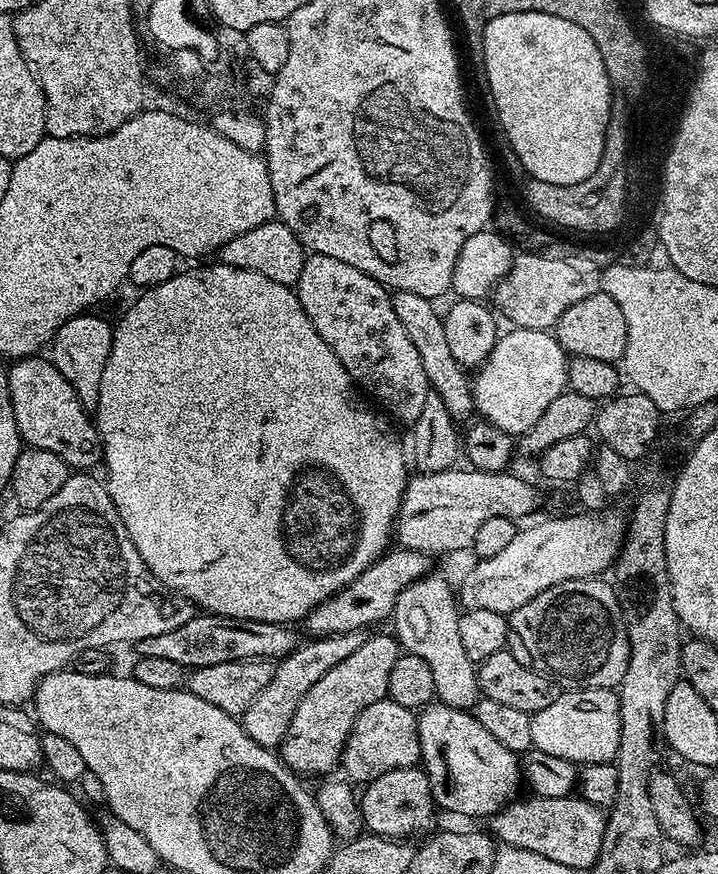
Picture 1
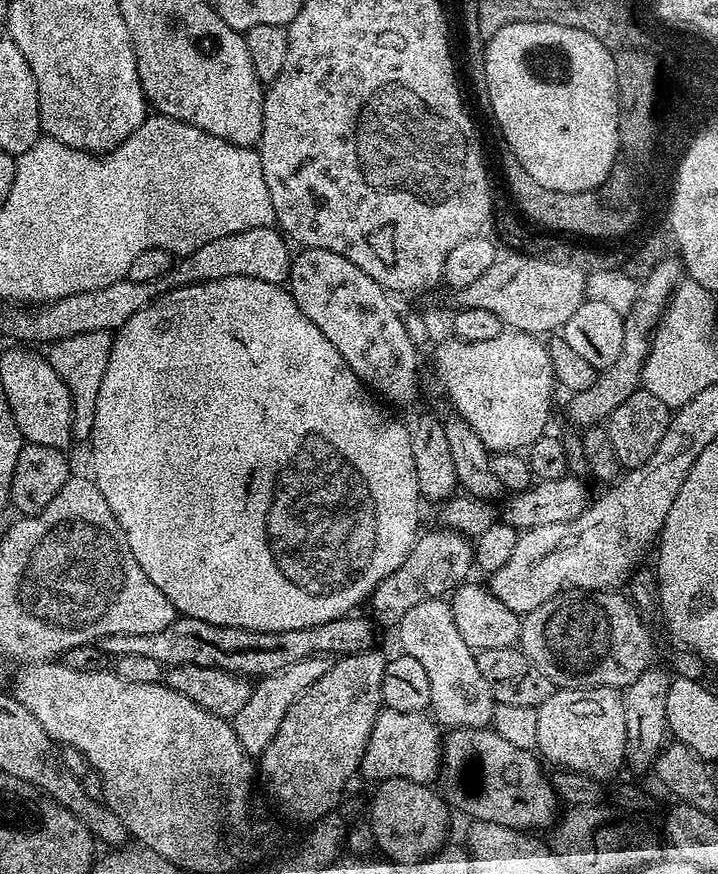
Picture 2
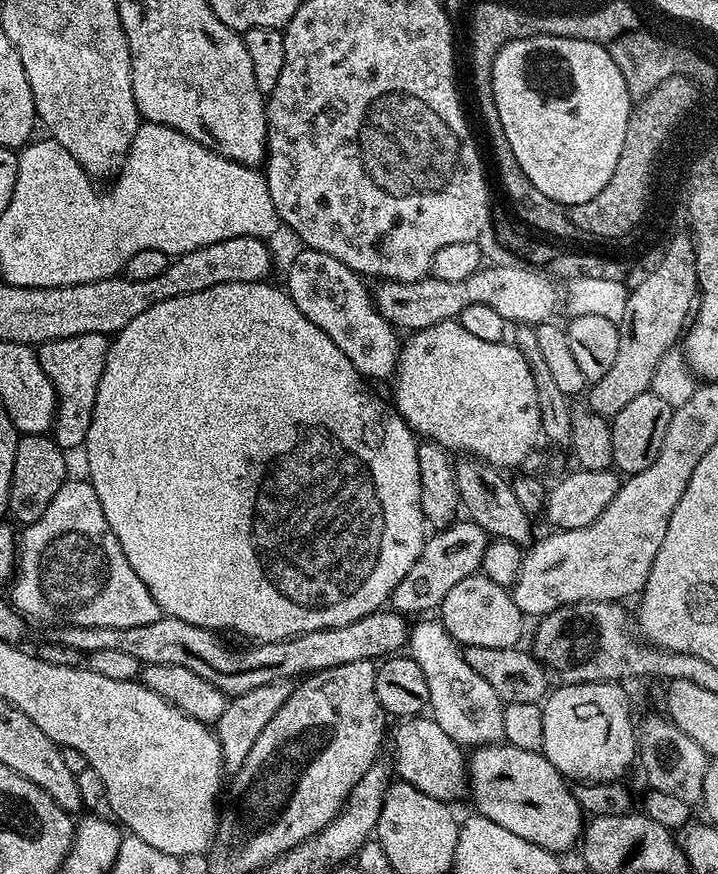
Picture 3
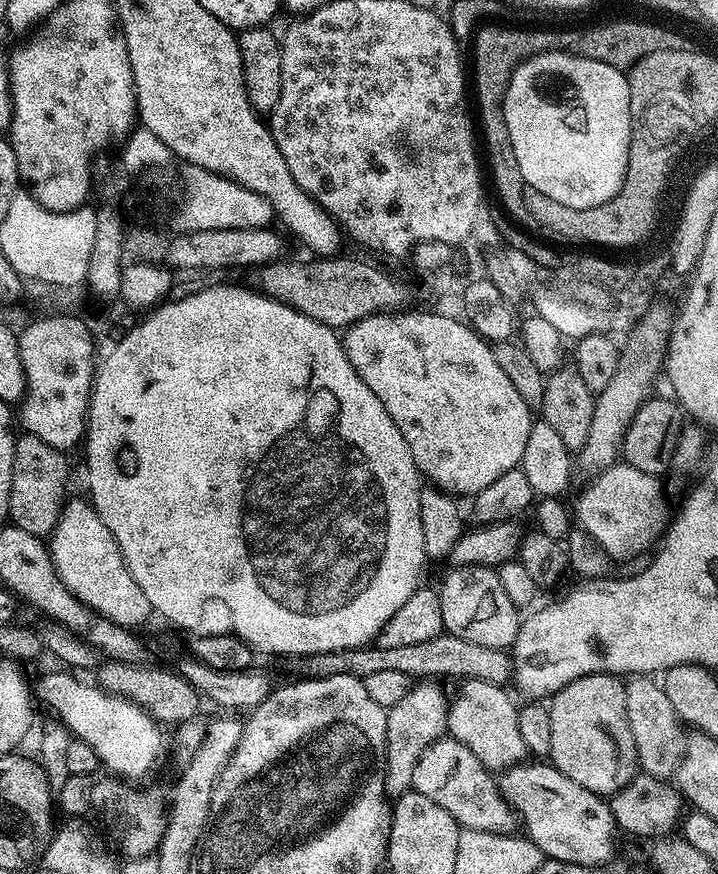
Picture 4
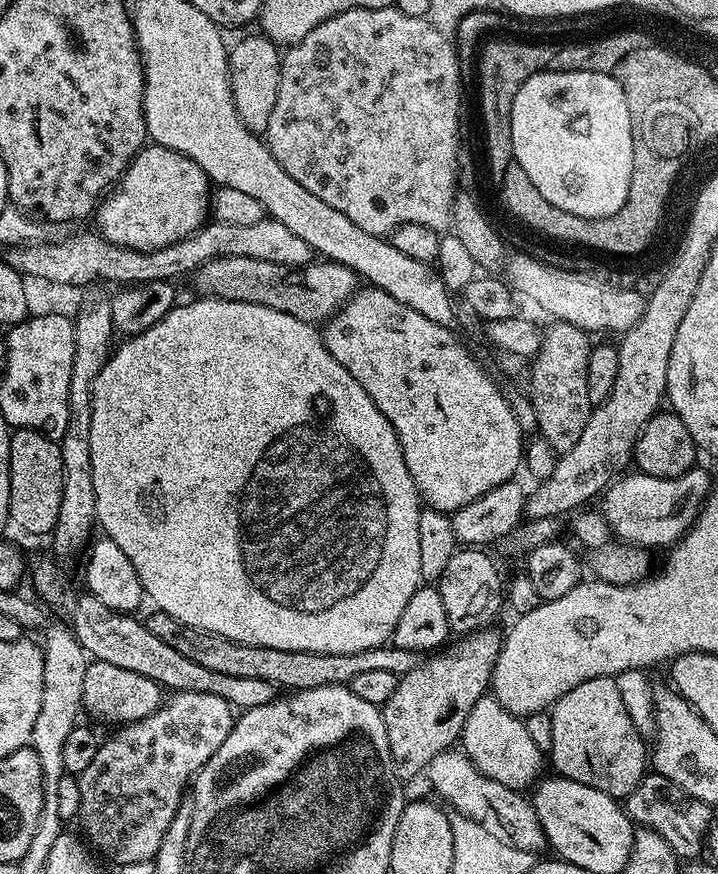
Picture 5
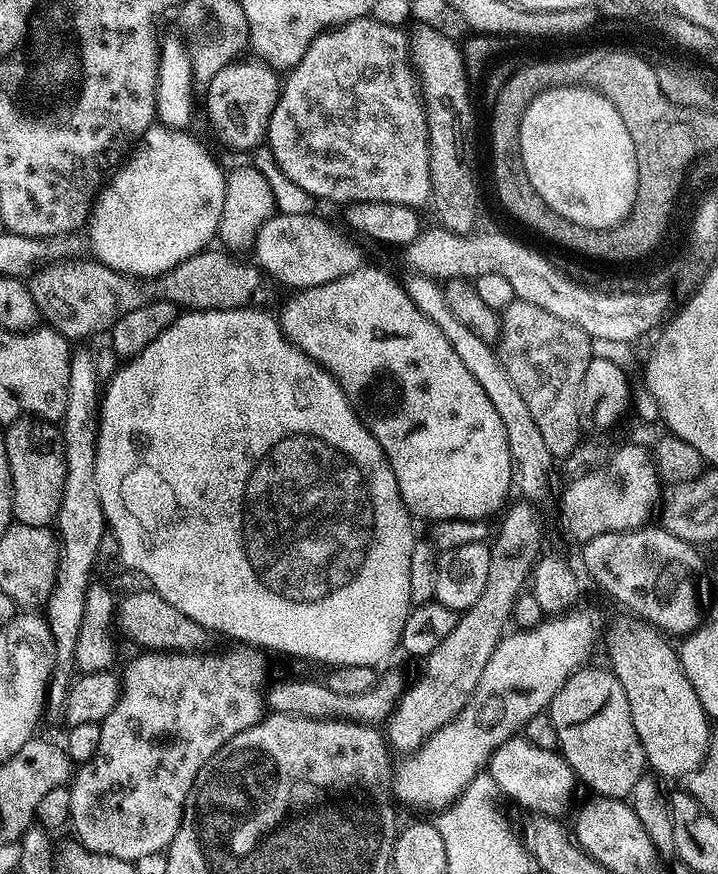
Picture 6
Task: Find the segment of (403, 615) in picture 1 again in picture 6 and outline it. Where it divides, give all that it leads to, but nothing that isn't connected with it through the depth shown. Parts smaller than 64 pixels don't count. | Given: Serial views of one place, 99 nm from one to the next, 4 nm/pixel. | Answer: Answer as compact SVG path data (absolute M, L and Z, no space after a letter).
M523 738L502 742L502 746L494 750L486 768L492 773L497 789L503 795L505 792L514 803L529 808L529 813L541 816L563 817L563 812L572 800L572 791L578 788L572 767L566 763L559 751L542 750Z

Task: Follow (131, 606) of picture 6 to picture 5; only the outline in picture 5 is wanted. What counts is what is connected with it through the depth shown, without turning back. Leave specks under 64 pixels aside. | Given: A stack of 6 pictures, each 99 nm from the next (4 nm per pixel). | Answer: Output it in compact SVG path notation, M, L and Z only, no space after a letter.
M156 610L153 613L146 620L150 634L162 638L166 646L174 646L178 654L186 654L190 662L198 662L198 666L206 666L206 670L214 670L218 674L230 674L230 678L262 678L262 682L275 684L277 689L289 693L318 690L318 686L348 686L357 674L373 670L386 670L389 674L402 677L422 662L421 653L391 646L358 650L354 654L322 654L310 650L274 650L270 646L239 644L213 632L199 632L165 612Z

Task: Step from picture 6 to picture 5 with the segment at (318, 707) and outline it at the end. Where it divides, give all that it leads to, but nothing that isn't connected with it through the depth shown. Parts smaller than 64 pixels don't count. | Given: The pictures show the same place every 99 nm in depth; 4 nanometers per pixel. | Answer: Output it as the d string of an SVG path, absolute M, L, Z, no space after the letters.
M40 560L33 568L31 565L30 580L32 576L33 588L31 591L45 605L53 604L61 612L59 615L62 620L71 628L74 638L92 660L110 662L110 666L122 666L122 670L134 670L134 674L142 674L146 678L155 680L161 689L172 688L173 693L214 694L236 710L266 706L277 699L278 689L275 684L262 682L262 678L230 678L230 674L218 674L214 670L206 670L206 666L198 666L198 662L190 662L186 654L178 654L174 646L166 646L162 638L150 634L143 619L135 620L137 618L135 615L115 612L110 606L106 606L106 602L98 602L98 598L94 595L79 596L74 589L64 588L64 580L56 569L57 561L52 560Z

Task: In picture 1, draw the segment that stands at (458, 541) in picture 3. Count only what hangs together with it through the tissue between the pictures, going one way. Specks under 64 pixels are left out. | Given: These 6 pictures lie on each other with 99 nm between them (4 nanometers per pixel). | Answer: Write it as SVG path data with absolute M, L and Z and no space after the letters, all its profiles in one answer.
M400 548L367 568L347 588L336 592L328 600L323 600L314 611L306 617L306 625L316 638L325 636L342 636L346 632L367 629L367 624L380 624L391 617L396 610L396 603L403 592L414 582L423 580L433 571L433 557L427 552L414 552L408 548Z

